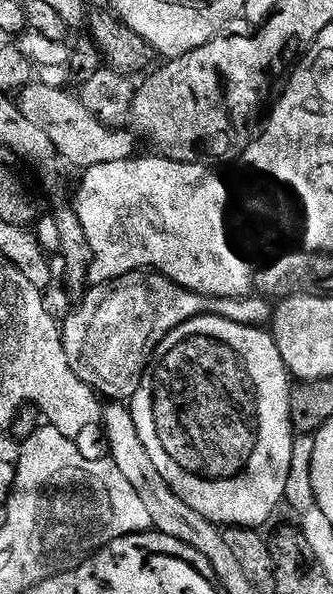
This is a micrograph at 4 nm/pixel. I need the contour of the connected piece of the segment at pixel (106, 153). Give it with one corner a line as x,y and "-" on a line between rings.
31,83
17,94
16,100
20,111
34,126
40,127
48,135
48,139
52,139
52,143
56,147
59,158
63,162
66,161
70,165
75,165
78,171
85,171
92,168
93,165
100,163
120,163
127,161
130,157
135,156
134,141
136,137
129,128
115,127
105,125
102,118
97,113
88,111
88,107
84,107
81,96
70,94
66,89
57,89
56,87
44,87
37,83

